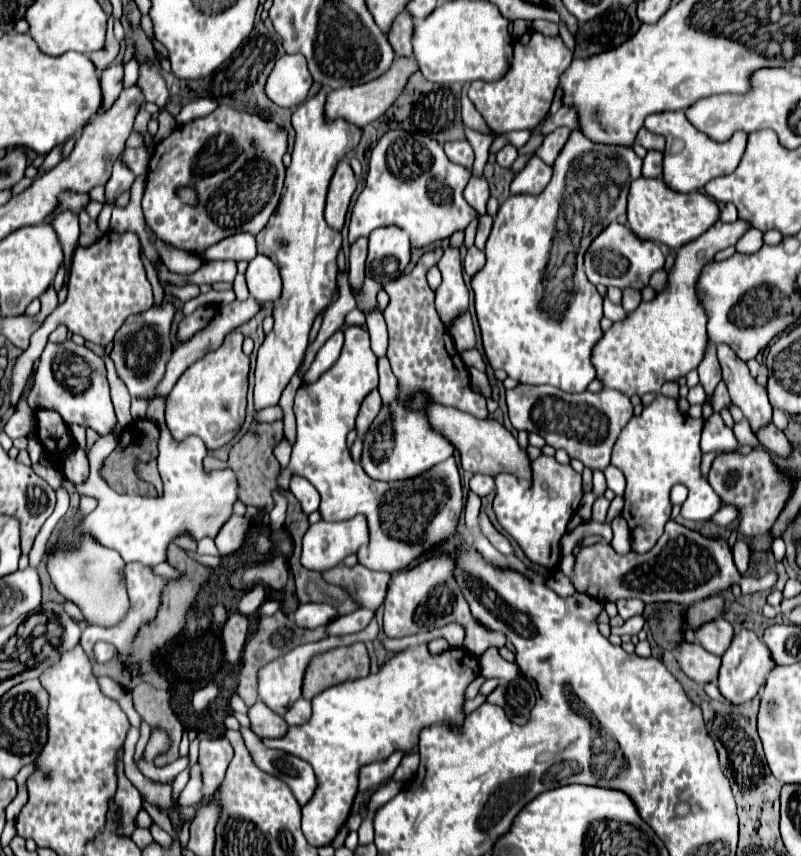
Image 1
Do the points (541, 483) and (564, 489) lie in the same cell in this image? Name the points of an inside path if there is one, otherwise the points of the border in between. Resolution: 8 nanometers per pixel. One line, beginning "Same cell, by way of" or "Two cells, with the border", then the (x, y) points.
Same cell, by way of (552, 484)

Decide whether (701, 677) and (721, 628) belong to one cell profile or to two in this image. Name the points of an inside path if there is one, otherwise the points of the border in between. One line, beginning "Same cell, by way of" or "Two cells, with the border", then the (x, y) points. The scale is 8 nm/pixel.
Two cells, with the border (693, 639), (694, 641), (700, 642), (701, 646), (704, 647), (706, 651), (709, 651), (710, 653), (713, 653), (717, 656), (722, 656)

